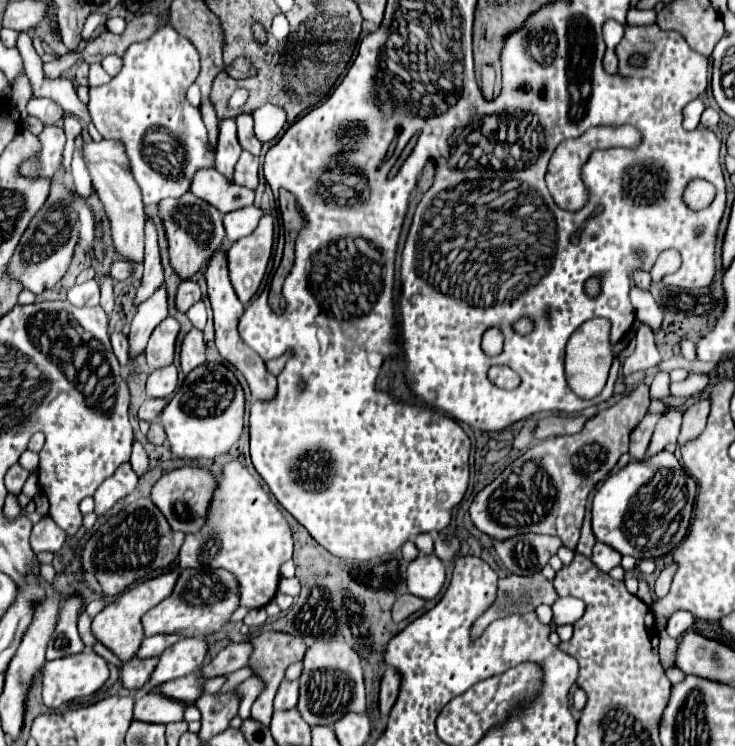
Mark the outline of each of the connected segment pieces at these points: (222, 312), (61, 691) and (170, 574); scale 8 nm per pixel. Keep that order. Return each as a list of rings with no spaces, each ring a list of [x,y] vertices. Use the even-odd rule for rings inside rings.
[[[223,249],[215,251],[213,259],[209,259],[209,263],[205,267],[205,279],[207,279],[207,289],[209,289],[213,319],[215,319],[215,345],[219,349],[221,357],[243,373],[243,377],[247,379],[247,385],[251,389],[253,399],[273,399],[273,395],[277,395],[275,377],[267,373],[261,357],[253,349],[249,349],[237,333],[237,321],[243,315],[243,305],[241,305],[241,301],[237,299],[237,295],[231,287],[231,281],[229,281],[229,275],[227,275],[227,253]]]
[[[77,653],[63,659],[47,661],[43,667],[43,703],[49,709],[57,709],[61,707],[61,703],[73,701],[77,697],[93,695],[97,689],[103,687],[107,679],[109,679],[107,661],[97,653]]]
[[[179,567],[163,573],[163,575],[157,575],[153,579],[147,579],[143,583],[137,583],[135,587],[129,587],[125,589],[121,595],[117,595],[95,619],[93,619],[93,635],[107,647],[111,649],[121,661],[129,661],[131,657],[135,657],[145,633],[143,633],[143,623],[141,623],[141,617],[153,607],[157,605],[159,601],[167,599],[171,593],[173,593],[173,587],[175,587],[175,581],[179,577]]]

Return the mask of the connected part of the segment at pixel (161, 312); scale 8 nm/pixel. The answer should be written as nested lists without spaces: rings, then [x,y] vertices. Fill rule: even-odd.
[[[161,285],[141,307],[137,307],[137,315],[131,323],[129,331],[129,353],[141,353],[149,341],[151,331],[169,315],[169,303],[167,303],[167,289]]]

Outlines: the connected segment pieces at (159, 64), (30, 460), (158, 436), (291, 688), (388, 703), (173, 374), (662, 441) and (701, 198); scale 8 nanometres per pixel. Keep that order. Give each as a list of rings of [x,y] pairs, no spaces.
[[[173,27],[159,29],[153,37],[141,43],[131,43],[123,55],[123,69],[107,85],[89,89],[89,115],[97,131],[105,139],[121,139],[131,161],[135,181],[143,191],[143,203],[159,203],[167,197],[181,197],[189,191],[193,175],[201,167],[215,167],[215,151],[209,147],[207,129],[197,107],[185,99],[187,87],[199,73],[199,55],[193,43],[179,35]]]
[[[27,449],[27,451],[21,455],[19,465],[21,465],[25,471],[35,473],[35,471],[37,471],[37,467],[39,467],[39,453],[35,453],[35,451],[29,451],[29,449]]]
[[[157,421],[151,423],[149,433],[147,433],[147,441],[149,441],[151,445],[163,445],[163,441],[165,441],[165,431],[163,431],[163,427],[161,427]]]
[[[283,681],[279,685],[277,697],[275,697],[275,709],[279,709],[279,711],[295,709],[297,697],[299,697],[299,685],[297,685],[297,681]]]
[[[387,669],[379,683],[379,711],[381,717],[387,717],[399,693],[399,675],[395,669]]]
[[[175,365],[155,369],[147,379],[147,395],[149,397],[167,397],[177,387],[177,369]]]
[[[669,409],[659,419],[655,433],[653,433],[653,439],[651,439],[649,453],[657,453],[667,443],[677,443],[677,437],[679,437],[679,431],[681,431],[681,419],[683,419],[683,413],[679,409]]]
[[[693,179],[683,195],[683,201],[691,207],[691,209],[703,209],[707,207],[715,197],[715,189],[713,185],[703,179]]]

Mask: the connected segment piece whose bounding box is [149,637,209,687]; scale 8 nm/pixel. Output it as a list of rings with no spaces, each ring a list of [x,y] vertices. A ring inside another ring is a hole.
[[[179,639],[173,647],[165,649],[159,657],[159,665],[151,675],[151,687],[169,679],[185,677],[201,667],[209,655],[209,643],[205,639]]]

